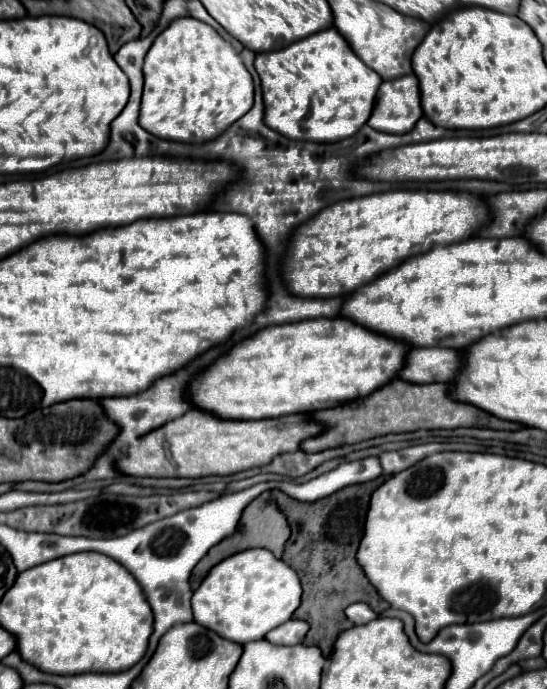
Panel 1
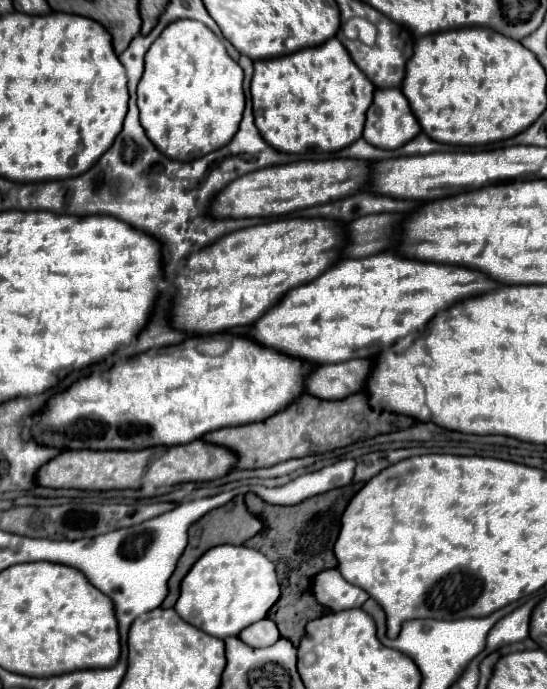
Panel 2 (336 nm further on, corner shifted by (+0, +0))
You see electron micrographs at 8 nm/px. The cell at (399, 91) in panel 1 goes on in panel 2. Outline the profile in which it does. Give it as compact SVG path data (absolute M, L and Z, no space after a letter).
M400 88L376 90L374 102L366 114L362 138L378 148L394 150L420 132L410 104Z

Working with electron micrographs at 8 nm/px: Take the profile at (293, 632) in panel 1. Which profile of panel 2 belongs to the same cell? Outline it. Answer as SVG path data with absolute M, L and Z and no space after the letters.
M264 618L248 626L246 630L242 630L238 638L242 638L242 642L246 642L248 646L258 648L258 646L272 646L274 642L278 642L280 632L278 632L278 626L270 618Z

